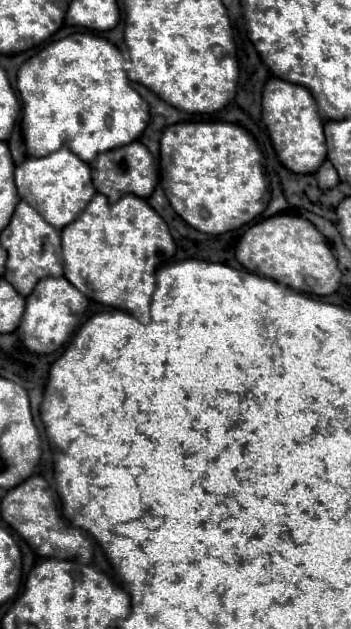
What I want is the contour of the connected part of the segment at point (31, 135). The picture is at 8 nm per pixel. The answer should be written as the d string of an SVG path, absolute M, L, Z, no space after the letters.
M72 33L60 41L46 45L38 55L28 59L18 69L16 87L24 103L22 135L28 155L32 157L50 155L52 151L58 151L62 145L66 145L72 153L80 155L80 159L92 163L98 153L136 141L150 119L148 103L132 89L128 81L124 59L118 47L92 33Z

